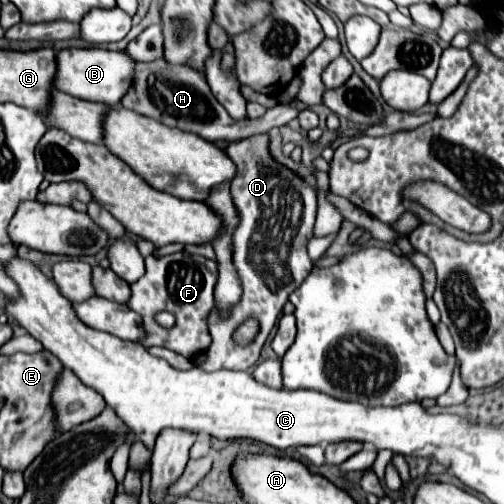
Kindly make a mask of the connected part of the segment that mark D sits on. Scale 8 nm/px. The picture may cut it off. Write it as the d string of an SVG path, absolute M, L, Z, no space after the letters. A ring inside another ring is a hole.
M259 134L259 136L251 136L247 140L241 140L241 142L231 142L225 150L225 154L237 164L237 174L231 182L231 192L233 192L235 206L241 214L241 224L239 224L237 232L233 234L233 262L235 262L235 268L241 276L245 296L241 298L241 304L237 304L237 308L233 308L231 320L217 320L217 310L213 308L213 312L209 316L209 332L211 332L213 344L209 346L207 360L201 366L207 372L251 370L255 366L255 362L259 360L261 348L263 348L269 332L273 330L277 316L283 310L289 294L309 276L309 270L311 270L311 258L307 254L307 242L313 236L313 224L315 224L315 216L317 216L317 194L299 176L281 168L271 158L267 144L269 144L269 138L265 134ZM247 318L257 318L259 330L257 330L257 336L249 344L243 346L243 344L237 344L233 340L233 334Z

